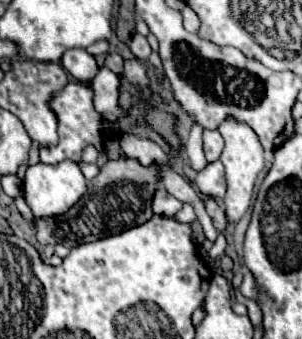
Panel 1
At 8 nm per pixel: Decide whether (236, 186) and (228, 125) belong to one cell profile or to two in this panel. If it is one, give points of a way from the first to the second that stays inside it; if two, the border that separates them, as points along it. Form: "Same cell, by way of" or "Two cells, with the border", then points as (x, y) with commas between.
Same cell, by way of (236, 177)

